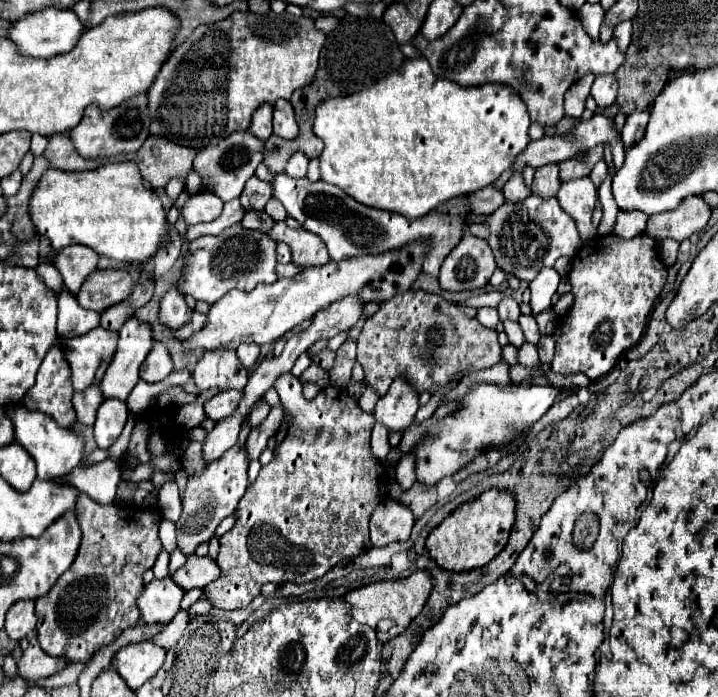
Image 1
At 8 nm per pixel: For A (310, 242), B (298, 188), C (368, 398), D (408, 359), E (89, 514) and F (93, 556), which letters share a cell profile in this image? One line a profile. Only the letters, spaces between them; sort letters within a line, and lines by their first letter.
A
B
C
D
E F

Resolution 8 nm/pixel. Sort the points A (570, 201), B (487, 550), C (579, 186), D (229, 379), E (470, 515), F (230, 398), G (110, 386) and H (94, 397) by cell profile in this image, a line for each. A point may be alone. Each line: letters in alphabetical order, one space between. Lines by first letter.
A C
B E
D
F
G
H

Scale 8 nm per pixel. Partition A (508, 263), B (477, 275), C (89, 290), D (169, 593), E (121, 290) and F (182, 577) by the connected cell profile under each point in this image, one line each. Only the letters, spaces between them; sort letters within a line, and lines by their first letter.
A
B
C E
D
F

